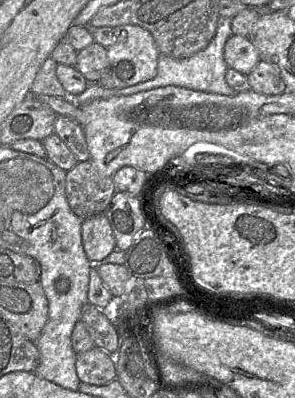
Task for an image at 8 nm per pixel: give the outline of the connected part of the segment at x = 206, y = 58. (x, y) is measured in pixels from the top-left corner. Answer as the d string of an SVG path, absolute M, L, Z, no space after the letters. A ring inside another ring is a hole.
M220 17L217 23L216 33L209 45L202 51L184 59L175 59L165 55L160 55L158 60L157 74L148 81L141 82L124 88L109 89L98 83L90 83L87 89L76 97L69 97L77 104L84 105L97 99L106 99L113 96L126 96L142 91L165 87L178 86L193 91L213 93L224 96L234 96L237 94L226 82L225 75L227 64L224 60L224 46L230 36L232 36L230 17Z

